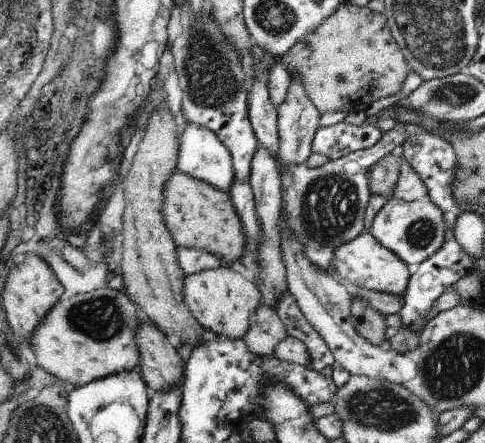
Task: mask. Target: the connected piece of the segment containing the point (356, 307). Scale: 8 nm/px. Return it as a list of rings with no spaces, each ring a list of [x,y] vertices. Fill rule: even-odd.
[[[353,298],[351,300],[351,314],[356,331],[369,344],[382,345],[384,334],[386,334],[386,324],[380,312],[364,300]]]

